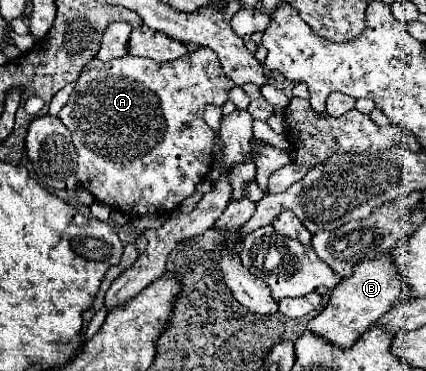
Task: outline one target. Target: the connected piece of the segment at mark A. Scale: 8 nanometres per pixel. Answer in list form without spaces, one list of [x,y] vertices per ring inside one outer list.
[[[201,47],[201,49],[189,53],[183,59],[177,59],[177,61],[171,61],[171,63],[163,63],[163,65],[159,65],[159,63],[147,59],[147,57],[133,57],[133,55],[115,59],[115,61],[109,61],[109,63],[101,63],[99,59],[91,59],[89,65],[81,71],[81,77],[75,83],[75,91],[71,93],[69,103],[59,113],[59,119],[63,121],[63,125],[73,135],[73,143],[75,143],[75,149],[77,149],[77,155],[79,155],[79,159],[77,159],[77,179],[81,181],[81,185],[87,191],[91,191],[95,195],[95,199],[99,199],[99,203],[105,203],[105,205],[109,205],[113,209],[119,209],[119,211],[127,213],[127,215],[167,213],[167,211],[177,209],[183,199],[187,199],[189,195],[193,195],[195,185],[199,181],[207,179],[209,169],[213,165],[213,153],[211,153],[211,149],[213,149],[215,131],[203,121],[205,107],[207,105],[225,105],[227,99],[229,99],[227,95],[229,95],[231,89],[233,89],[233,81],[225,77],[223,67],[219,65],[217,55],[211,49],[207,49],[207,47]]]

